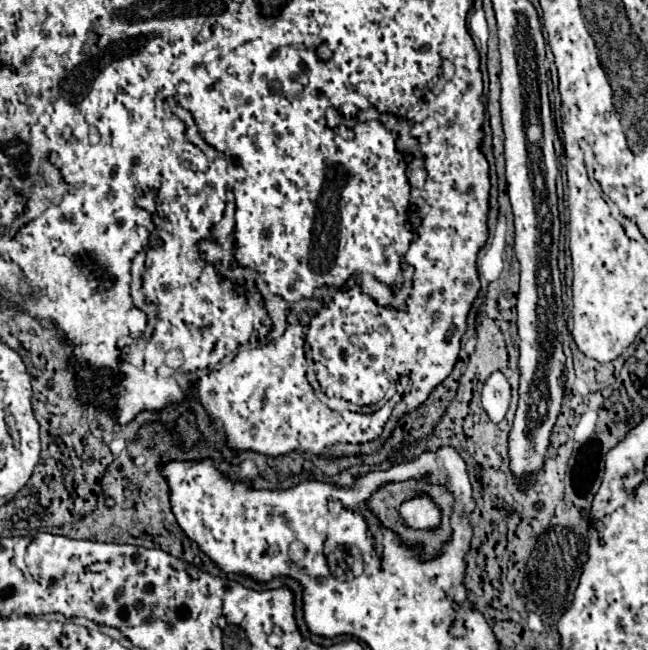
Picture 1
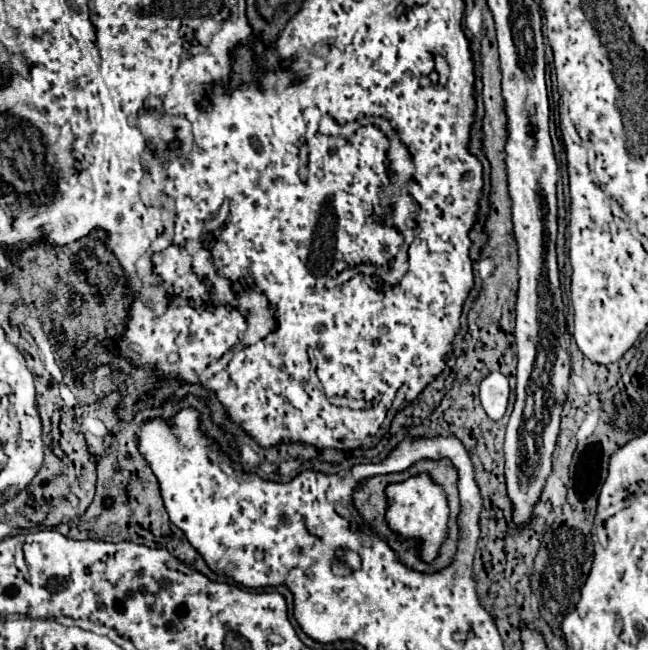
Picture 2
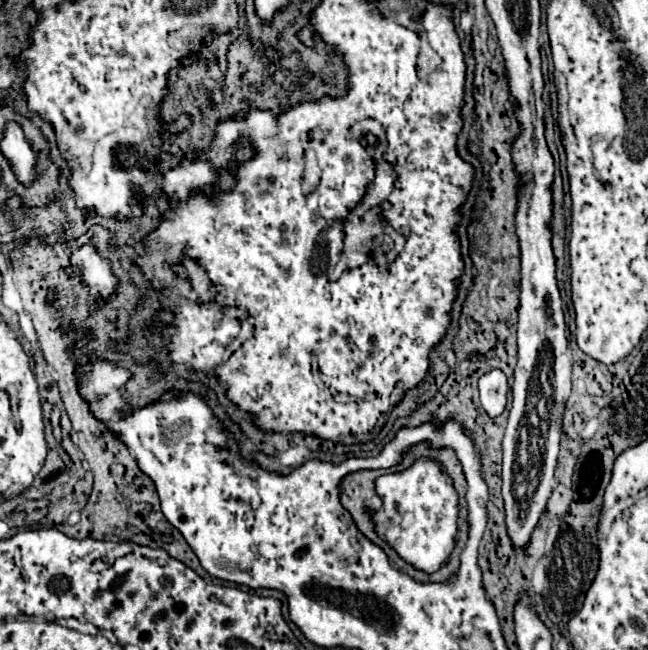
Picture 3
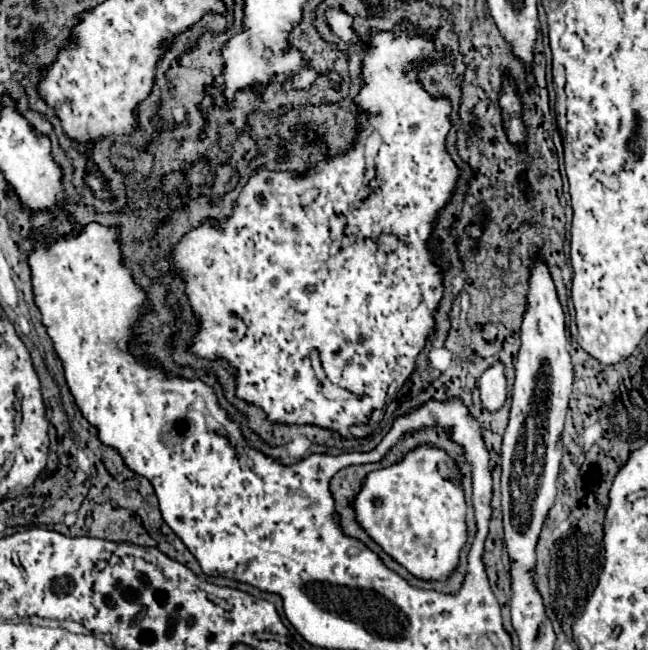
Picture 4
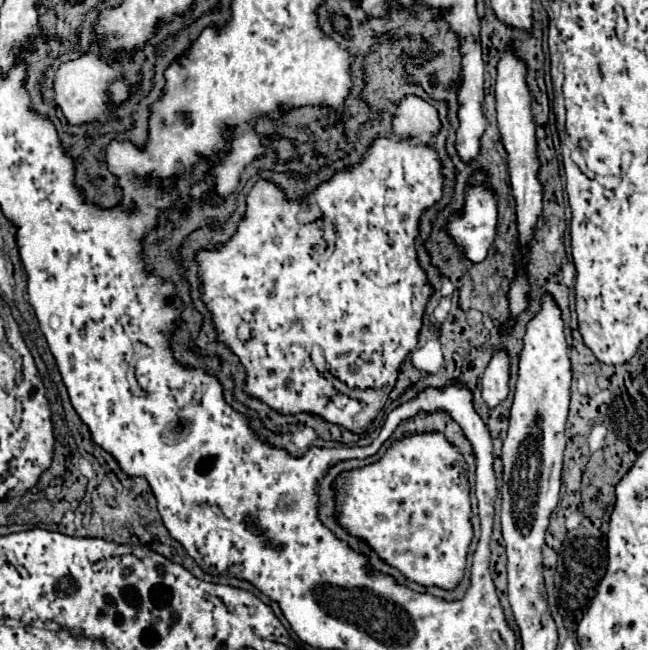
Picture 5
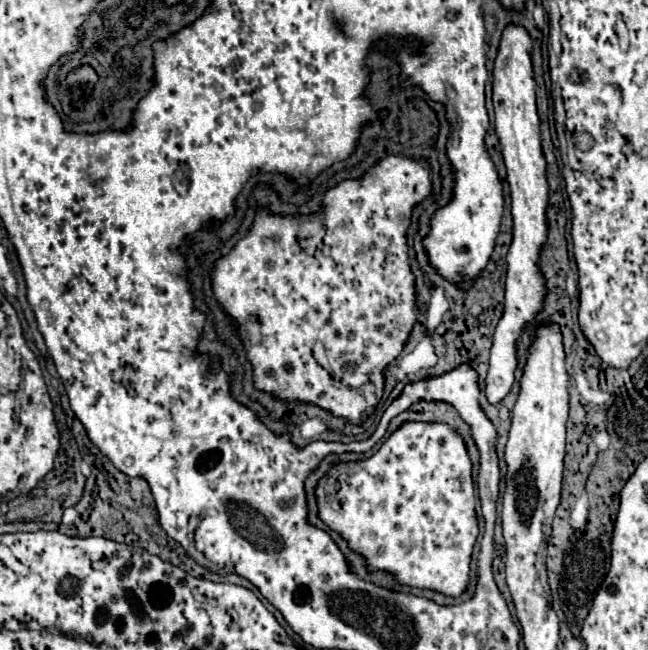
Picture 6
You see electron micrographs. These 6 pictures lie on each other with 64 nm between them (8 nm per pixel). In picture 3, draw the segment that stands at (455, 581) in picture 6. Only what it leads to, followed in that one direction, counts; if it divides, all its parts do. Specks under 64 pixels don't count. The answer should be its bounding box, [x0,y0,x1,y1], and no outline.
[370,458,458,574]

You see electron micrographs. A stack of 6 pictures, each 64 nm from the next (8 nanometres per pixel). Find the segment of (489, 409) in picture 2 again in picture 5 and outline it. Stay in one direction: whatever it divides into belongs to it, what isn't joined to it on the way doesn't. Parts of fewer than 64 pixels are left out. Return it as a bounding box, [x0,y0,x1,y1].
[482,350,510,406]

